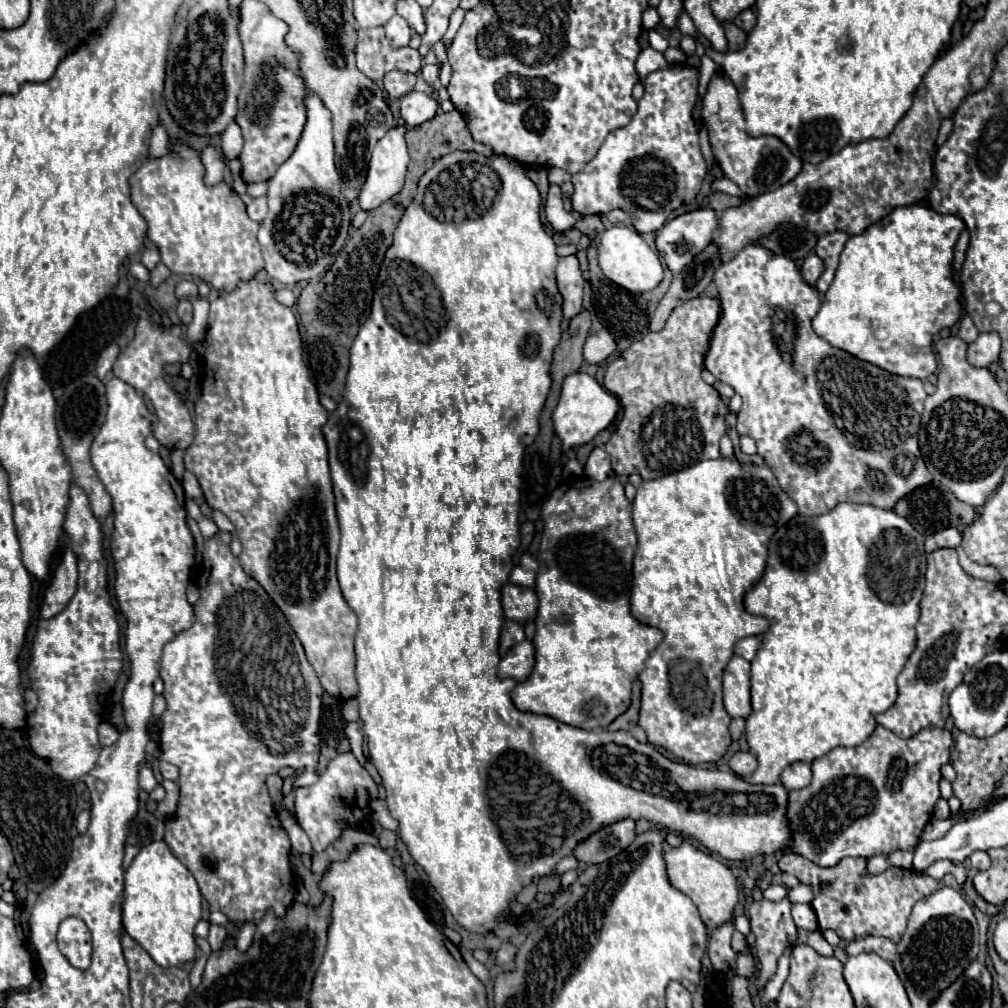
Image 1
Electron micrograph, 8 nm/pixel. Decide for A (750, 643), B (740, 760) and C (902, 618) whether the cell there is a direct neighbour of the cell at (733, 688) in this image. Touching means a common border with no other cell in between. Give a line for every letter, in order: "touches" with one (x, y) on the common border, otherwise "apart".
A: touches (742, 656)
B: apart
C: touches (749, 690)

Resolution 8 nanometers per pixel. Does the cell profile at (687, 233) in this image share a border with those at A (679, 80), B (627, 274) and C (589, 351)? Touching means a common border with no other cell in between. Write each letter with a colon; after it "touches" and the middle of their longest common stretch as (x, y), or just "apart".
A: touches (660, 228)
B: touches (658, 253)
C: apart

